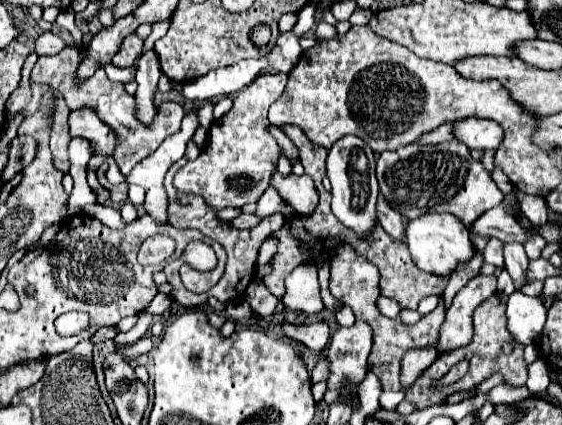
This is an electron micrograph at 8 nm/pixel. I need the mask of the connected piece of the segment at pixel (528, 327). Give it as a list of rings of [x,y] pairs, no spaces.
[[[512,292],[508,296],[508,330],[522,346],[534,344],[546,322],[546,308],[538,298],[526,296],[522,292]]]

